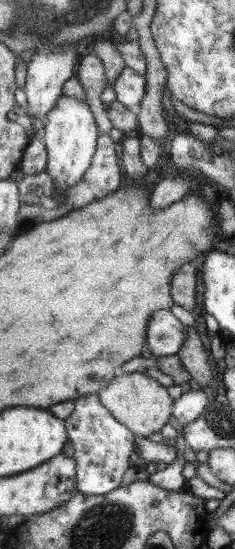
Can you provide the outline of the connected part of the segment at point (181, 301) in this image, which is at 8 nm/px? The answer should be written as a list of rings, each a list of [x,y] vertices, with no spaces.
[[[194,261],[179,265],[170,276],[169,294],[176,305],[191,311],[194,306],[194,281],[199,264]]]

